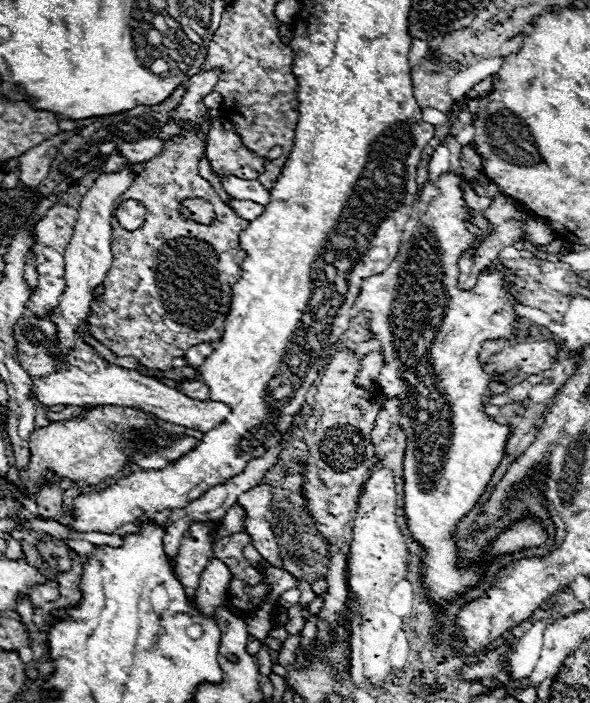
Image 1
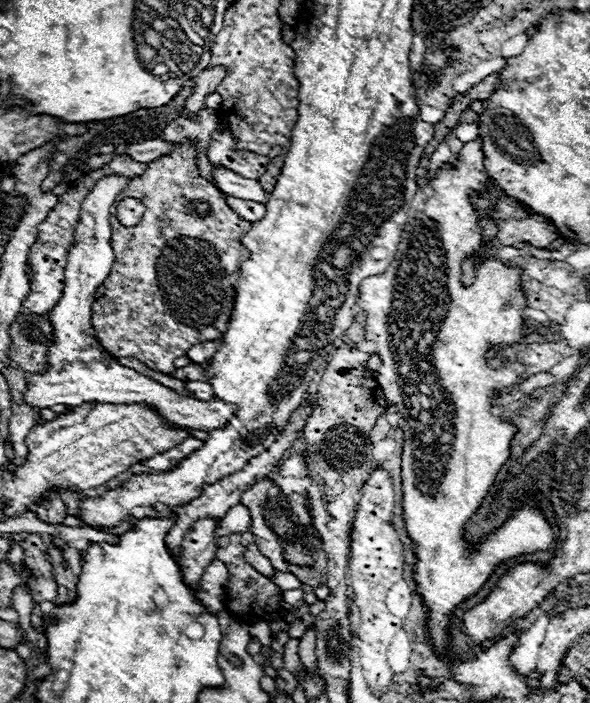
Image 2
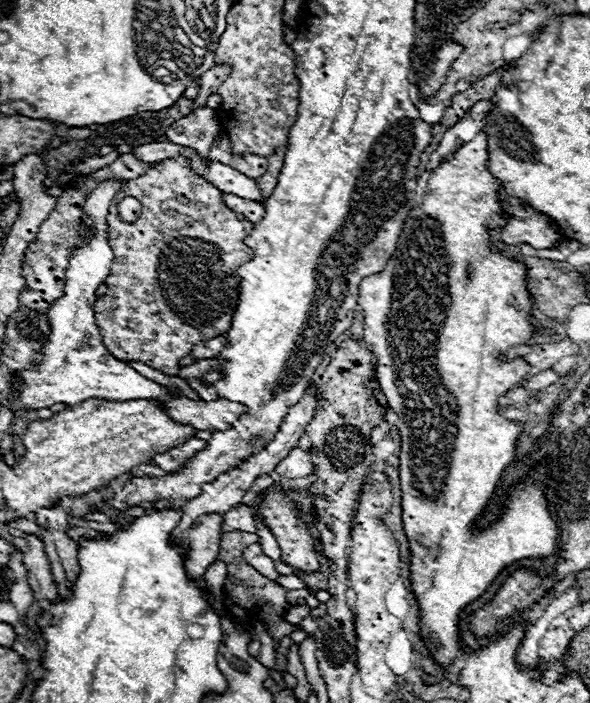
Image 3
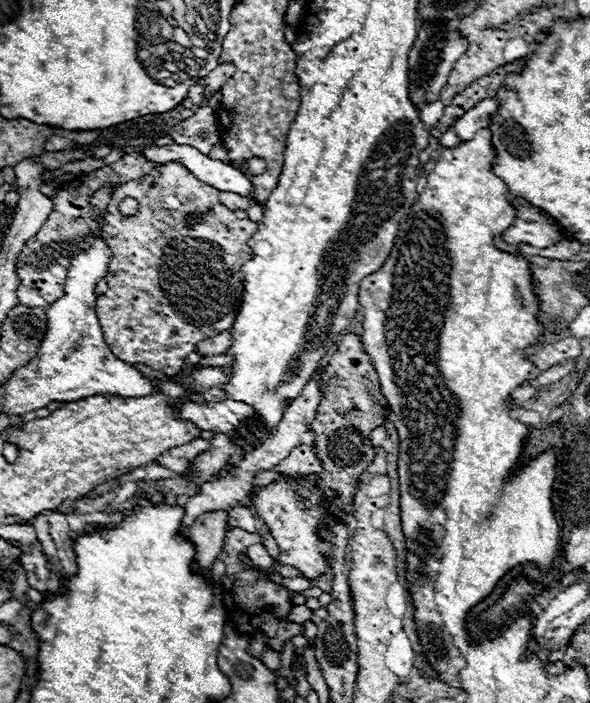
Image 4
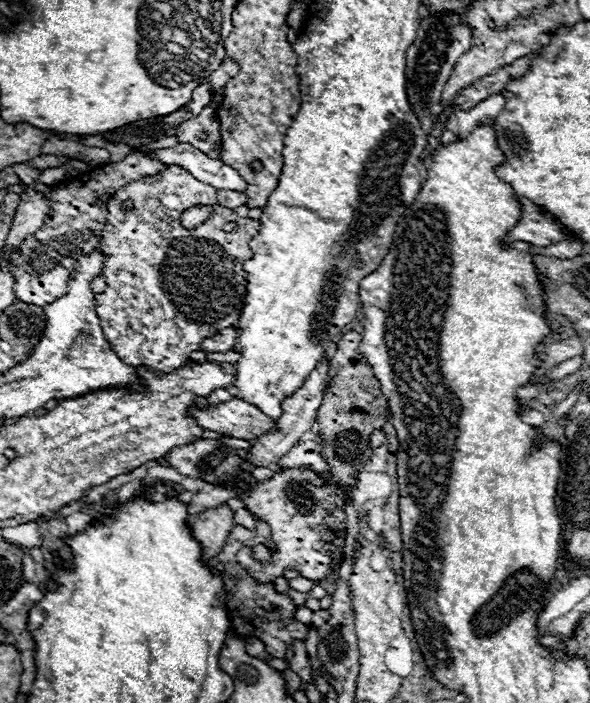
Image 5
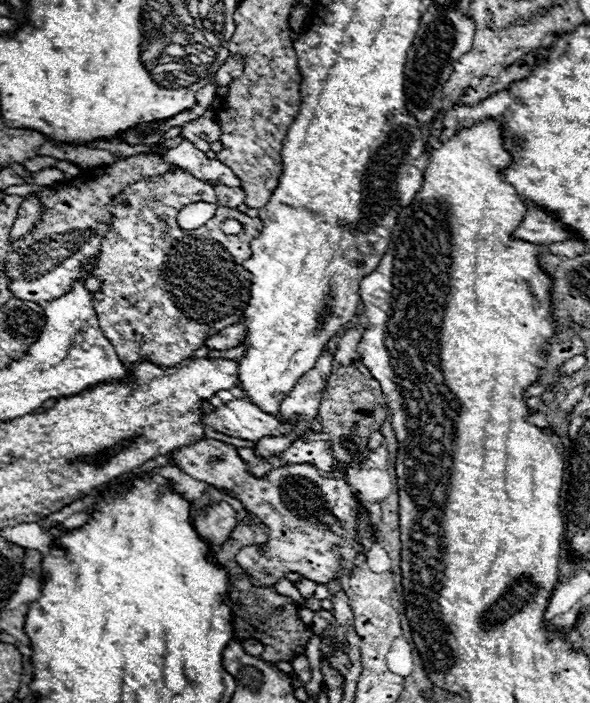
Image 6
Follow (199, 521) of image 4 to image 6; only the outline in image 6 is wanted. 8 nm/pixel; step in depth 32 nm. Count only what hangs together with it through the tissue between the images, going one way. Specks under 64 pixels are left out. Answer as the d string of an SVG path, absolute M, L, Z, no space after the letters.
M214 504L194 514L196 532L202 538L210 540L214 552L216 552L216 546L220 548L224 544L224 540L228 538L228 534L236 524L238 524L236 510L230 504Z

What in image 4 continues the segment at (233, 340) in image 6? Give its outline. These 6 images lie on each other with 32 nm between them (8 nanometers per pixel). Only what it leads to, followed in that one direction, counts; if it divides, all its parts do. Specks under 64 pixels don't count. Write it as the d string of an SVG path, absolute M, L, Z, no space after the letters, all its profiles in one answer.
M224 330L220 334L216 334L214 338L206 338L198 344L196 352L200 352L202 356L210 356L210 354L222 354L232 346L232 334L230 330Z

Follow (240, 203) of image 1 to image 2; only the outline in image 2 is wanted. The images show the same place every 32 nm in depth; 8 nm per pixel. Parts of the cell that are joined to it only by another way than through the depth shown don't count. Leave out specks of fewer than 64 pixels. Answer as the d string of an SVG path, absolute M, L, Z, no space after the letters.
M226 196L226 204L228 204L238 216L242 216L242 218L248 220L248 222L260 220L260 218L264 216L264 212L266 212L264 204L252 202L252 200L240 200L240 198L234 198L234 196Z

